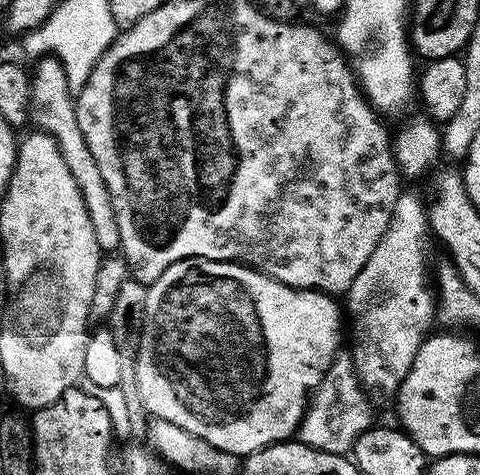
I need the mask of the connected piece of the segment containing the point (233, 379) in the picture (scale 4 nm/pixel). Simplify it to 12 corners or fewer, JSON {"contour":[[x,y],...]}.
{"contour":[[231,260],[147,285],[137,393],[243,458],[289,439],[342,308]]}

